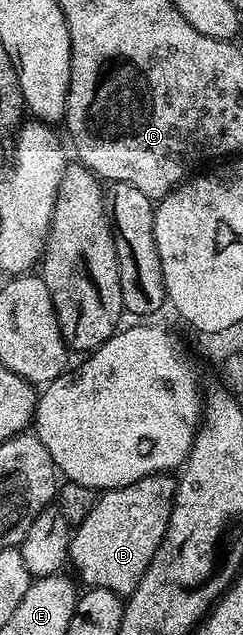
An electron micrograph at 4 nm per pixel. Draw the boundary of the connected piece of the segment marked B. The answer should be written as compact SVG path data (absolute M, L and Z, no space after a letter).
M151 474L123 488L106 490L96 498L93 510L74 528L68 553L70 564L74 565L86 586L111 590L122 597L131 595L167 533L176 484L176 478L170 474Z

